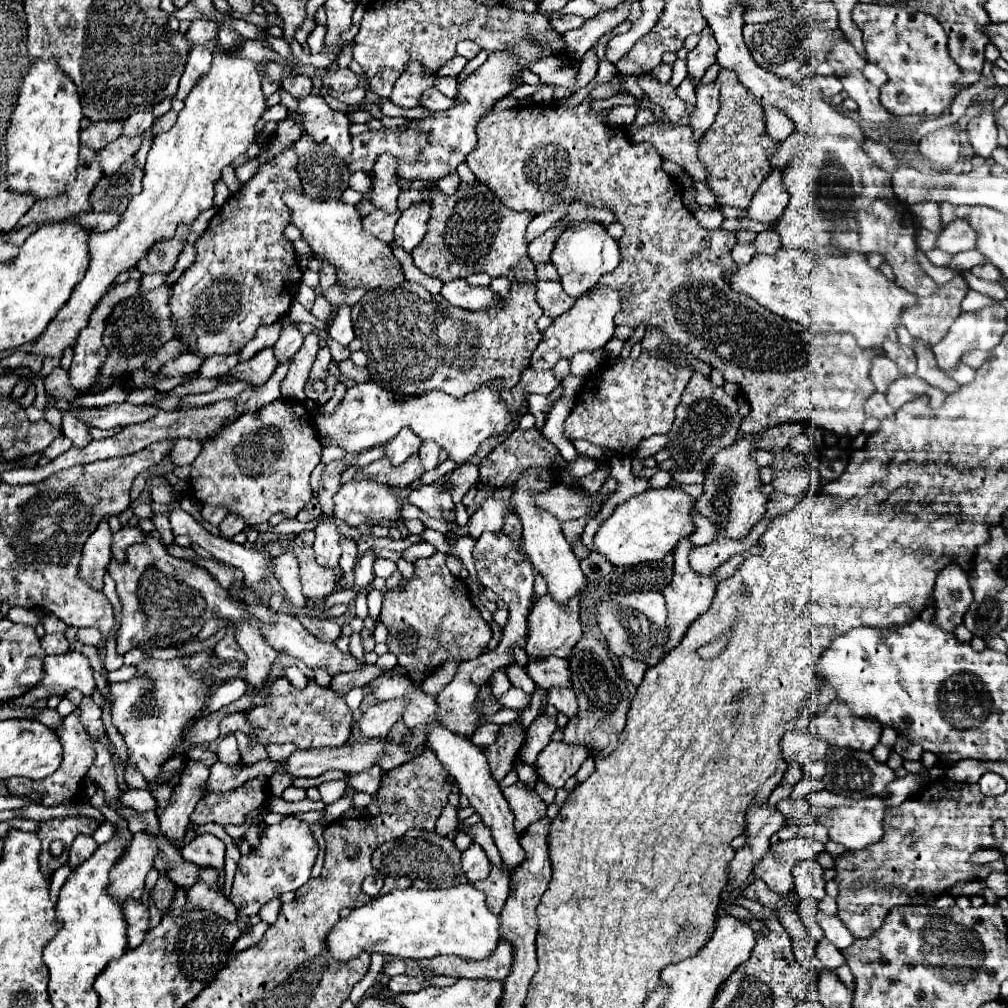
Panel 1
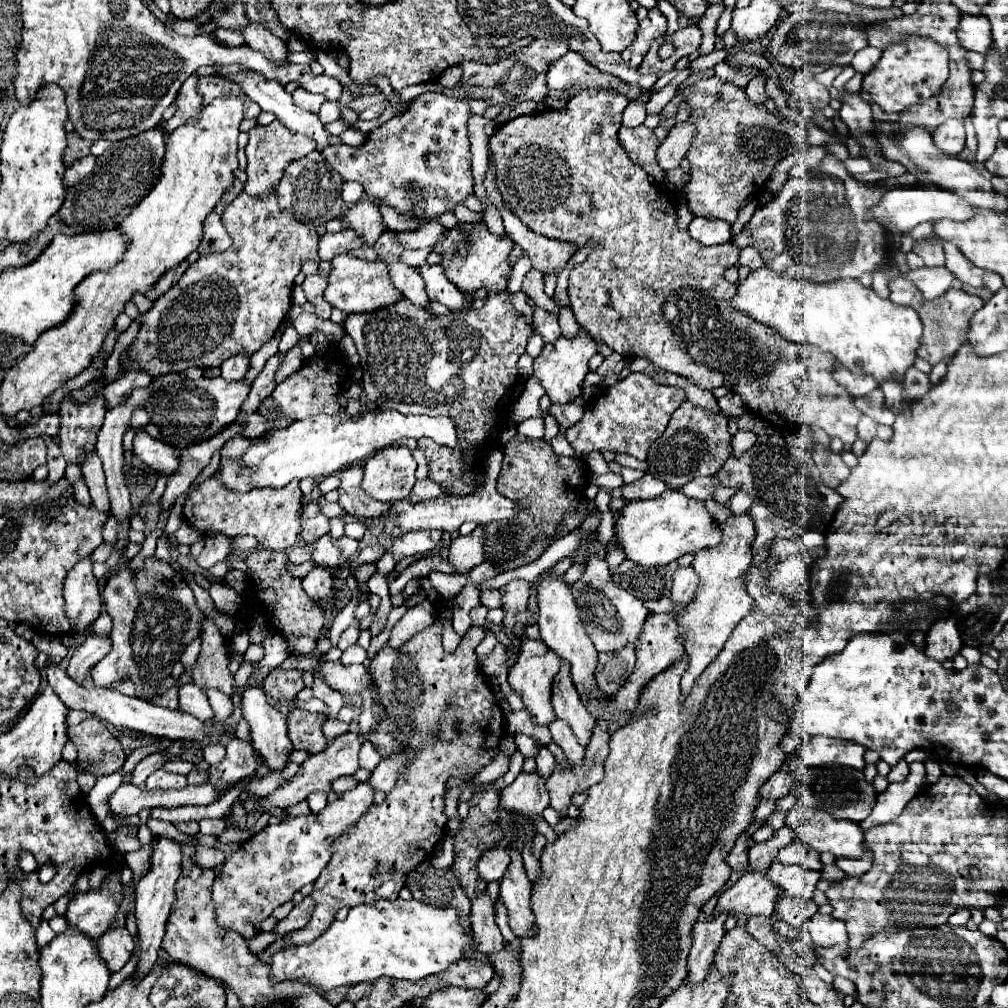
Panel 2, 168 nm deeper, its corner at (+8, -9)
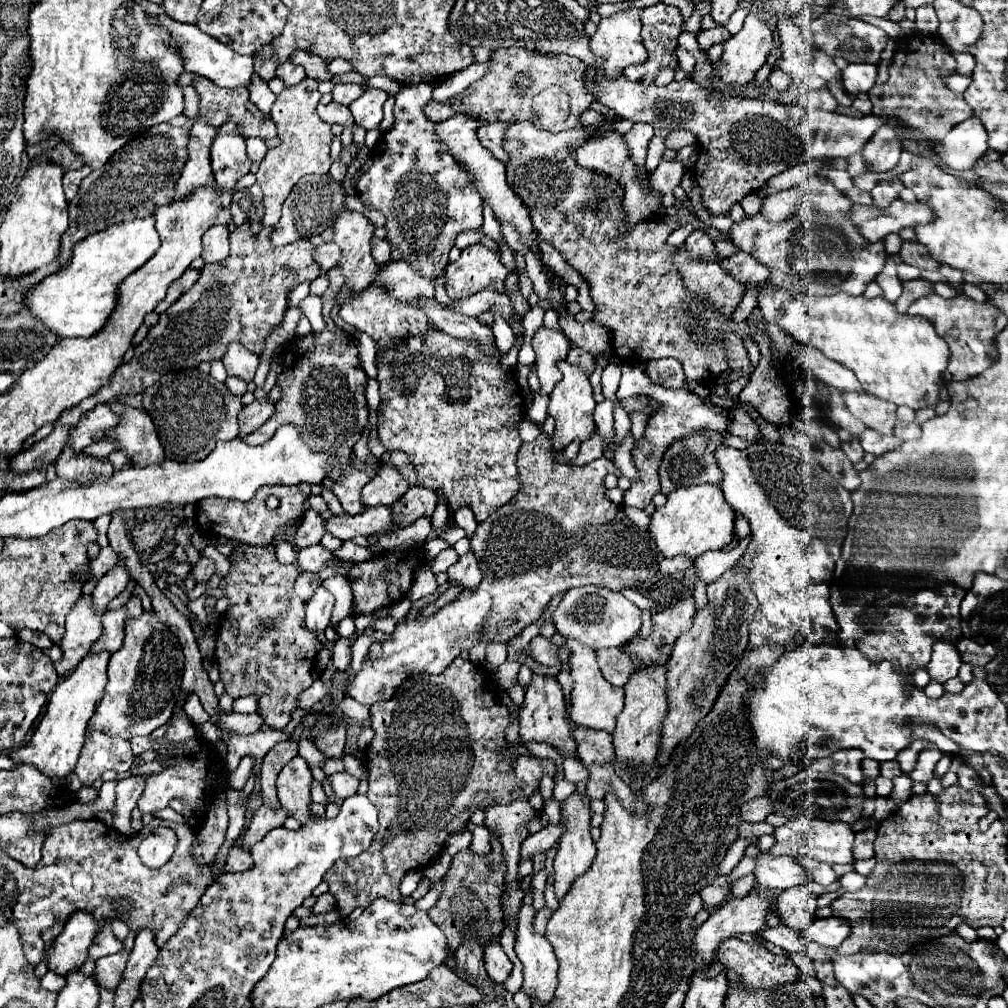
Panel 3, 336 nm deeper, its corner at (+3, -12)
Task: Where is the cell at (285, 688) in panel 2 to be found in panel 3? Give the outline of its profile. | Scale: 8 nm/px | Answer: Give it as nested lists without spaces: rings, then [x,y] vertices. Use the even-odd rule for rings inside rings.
[[[243,546],[243,554],[239,558],[231,558],[231,570],[221,582],[229,600],[229,608],[225,618],[221,618],[215,640],[215,660],[219,664],[221,682],[225,684],[225,692],[231,698],[257,694],[257,712],[263,716],[267,726],[277,730],[287,726],[291,712],[297,710],[299,694],[311,686],[311,668],[317,652],[317,636],[305,626],[303,600],[293,590],[297,574],[297,566],[281,566],[277,562],[273,546]]]

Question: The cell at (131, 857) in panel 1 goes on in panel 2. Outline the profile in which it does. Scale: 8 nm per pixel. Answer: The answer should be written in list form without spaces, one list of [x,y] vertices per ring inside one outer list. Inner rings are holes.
[[[106,881],[102,883],[100,891],[88,891],[88,893],[76,893],[66,909],[66,921],[72,923],[72,927],[80,927],[84,935],[92,935],[92,939],[98,939],[114,921],[118,907],[108,893]]]

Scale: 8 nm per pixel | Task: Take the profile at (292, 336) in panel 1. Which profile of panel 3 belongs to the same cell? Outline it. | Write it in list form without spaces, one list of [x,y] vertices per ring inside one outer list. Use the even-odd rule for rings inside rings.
[[[257,398],[249,406],[245,406],[239,414],[239,428],[241,428],[239,434],[249,434],[257,430],[257,426],[261,426],[265,420],[271,418],[273,410],[275,410],[275,402],[271,402],[269,398]]]

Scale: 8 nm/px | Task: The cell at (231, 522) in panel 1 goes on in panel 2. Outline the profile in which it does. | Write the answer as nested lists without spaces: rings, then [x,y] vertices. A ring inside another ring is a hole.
[[[208,535],[206,537],[206,547],[204,551],[196,557],[196,563],[200,569],[208,571],[212,565],[224,561],[224,557],[228,555],[230,551],[230,543],[228,543],[228,537],[226,535]]]

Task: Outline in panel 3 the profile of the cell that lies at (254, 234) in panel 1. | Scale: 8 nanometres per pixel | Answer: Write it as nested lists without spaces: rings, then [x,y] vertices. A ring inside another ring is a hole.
[[[249,222],[237,226],[231,232],[229,258],[221,264],[205,264],[199,272],[197,284],[193,284],[175,304],[159,314],[159,322],[151,326],[145,340],[135,348],[133,358],[115,370],[109,384],[99,388],[81,404],[63,410],[53,424],[53,432],[13,456],[9,466],[23,472],[33,466],[55,462],[61,446],[65,446],[69,438],[69,428],[77,426],[79,418],[97,406],[97,402],[109,402],[109,398],[119,398],[121,394],[137,394],[137,390],[153,386],[163,374],[197,368],[201,362],[223,360],[229,342],[241,342],[253,354],[261,354],[265,340],[283,322],[289,308],[287,296],[291,288],[299,282],[311,282],[321,274],[321,266],[313,258],[315,246],[309,240],[297,240],[285,248],[275,248],[271,244],[271,234],[273,228],[267,226],[263,226],[257,234],[253,234]]]

